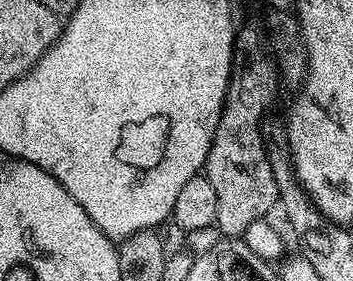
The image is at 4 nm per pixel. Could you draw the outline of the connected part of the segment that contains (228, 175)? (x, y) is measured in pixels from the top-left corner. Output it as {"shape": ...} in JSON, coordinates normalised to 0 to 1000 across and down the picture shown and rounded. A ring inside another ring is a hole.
{"shape":[[[708,189],[652,242],[652,306],[578,591],[589,651],[612,676],[612,797],[652,851],[683,847],[714,794],[751,776],[754,754],[790,726],[734,445],[768,399],[765,370],[788,345],[788,302],[793,317],[785,228],[756,192],[754,203],[742,189]]]}

